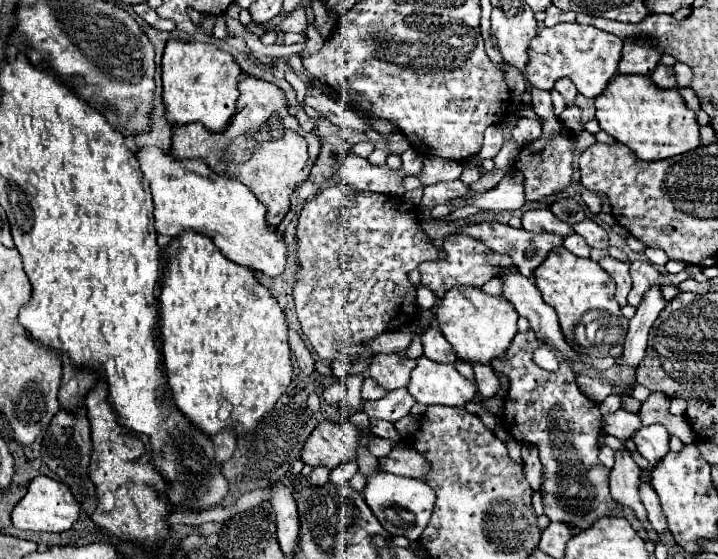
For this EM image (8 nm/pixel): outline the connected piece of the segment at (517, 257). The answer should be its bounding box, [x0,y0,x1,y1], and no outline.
[458,222,562,278]

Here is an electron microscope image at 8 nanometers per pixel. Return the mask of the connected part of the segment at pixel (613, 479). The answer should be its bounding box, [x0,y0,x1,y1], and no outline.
[610,452,658,542]

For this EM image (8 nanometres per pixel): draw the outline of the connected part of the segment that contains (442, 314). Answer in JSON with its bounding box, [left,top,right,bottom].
[436,286,518,364]

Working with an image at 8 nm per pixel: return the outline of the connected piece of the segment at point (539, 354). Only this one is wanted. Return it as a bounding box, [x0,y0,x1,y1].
[534,348,558,371]

